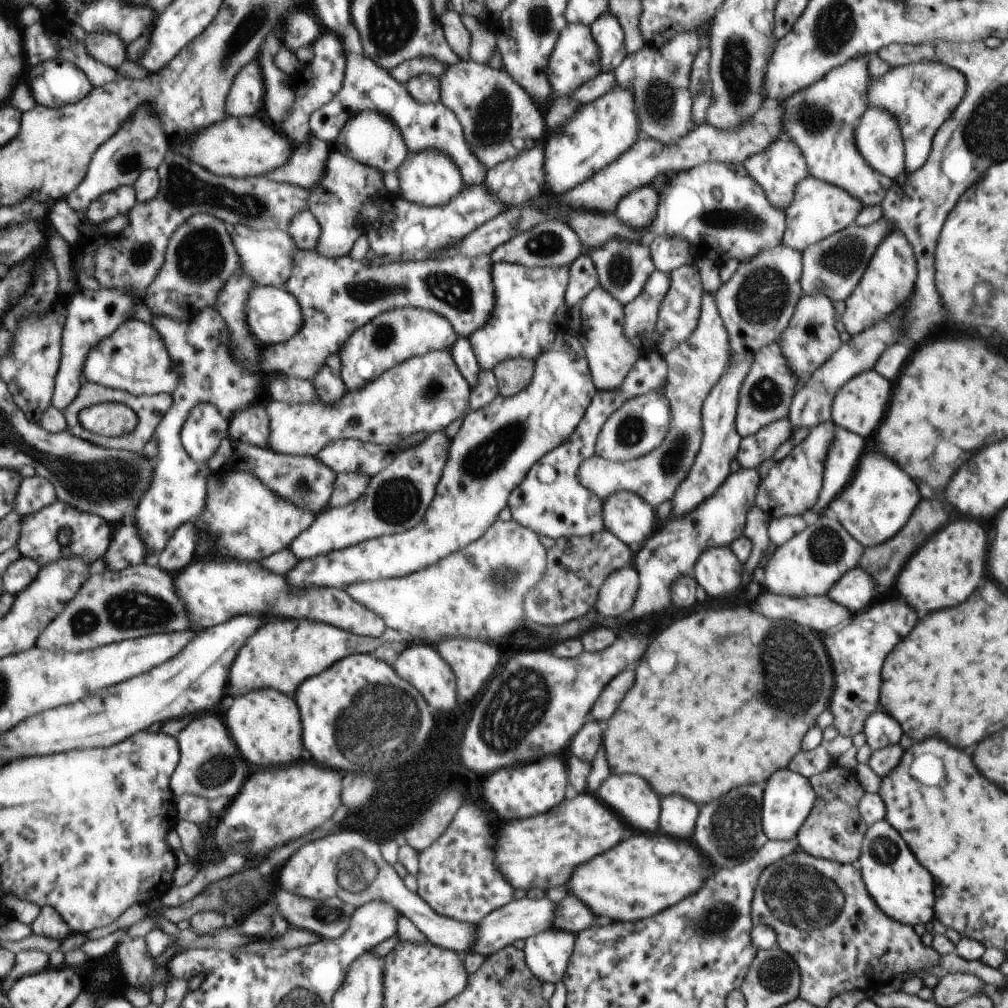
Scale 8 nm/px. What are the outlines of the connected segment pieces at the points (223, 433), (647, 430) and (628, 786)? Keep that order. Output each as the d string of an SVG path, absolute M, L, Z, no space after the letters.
M200 402L190 410L181 430L181 443L188 456L206 467L218 450L222 438L229 437L229 419L224 418L210 402Z
M648 393L626 400L610 415L602 426L595 446L595 454L609 461L631 461L656 450L670 430L671 408L665 394Z
M609 774L598 788L597 798L622 818L628 818L624 823L629 830L654 832L658 828L660 800L640 776Z

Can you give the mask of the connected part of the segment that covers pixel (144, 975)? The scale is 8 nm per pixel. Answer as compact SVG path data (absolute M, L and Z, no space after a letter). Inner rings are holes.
M125 936L114 948L127 986L152 992L158 985L167 986L172 982L166 965L157 965L156 960L148 954L145 937Z

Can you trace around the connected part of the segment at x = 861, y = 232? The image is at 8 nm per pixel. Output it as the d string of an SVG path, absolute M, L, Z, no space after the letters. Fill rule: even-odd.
M883 217L868 226L858 226L852 223L840 232L808 246L801 254L800 284L803 296L810 296L814 292L822 292L823 294L822 290L824 290L824 292L828 292L828 296L832 294L832 296L838 296L845 301L864 276L880 242L896 228L896 224L884 220ZM842 278L844 278L844 284L842 284Z

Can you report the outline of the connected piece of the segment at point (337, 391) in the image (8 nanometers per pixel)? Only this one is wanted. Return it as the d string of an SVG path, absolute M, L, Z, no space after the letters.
M332 354L332 356L328 356L326 364L311 380L318 392L319 399L324 404L338 404L347 393L346 385L341 377L341 366L340 356Z

